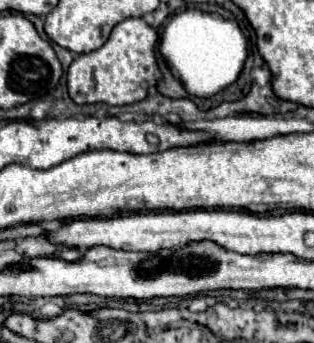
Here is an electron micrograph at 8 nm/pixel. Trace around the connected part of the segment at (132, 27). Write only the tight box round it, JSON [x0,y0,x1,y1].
[67,18,161,106]

